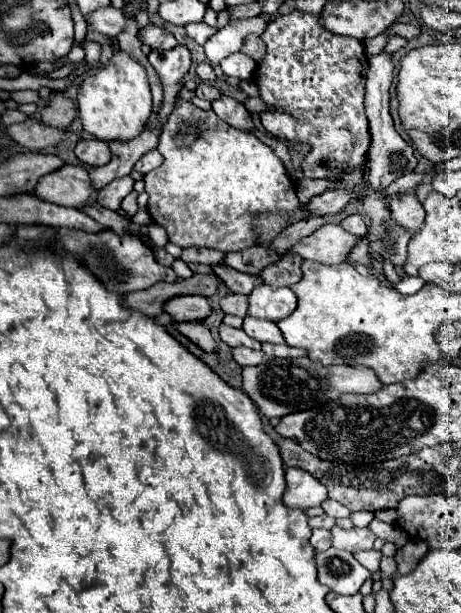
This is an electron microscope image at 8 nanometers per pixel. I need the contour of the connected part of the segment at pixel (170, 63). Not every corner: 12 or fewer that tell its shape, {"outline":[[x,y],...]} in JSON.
{"outline":[[185,45],[151,51],[165,89],[161,123],[173,109],[179,81],[191,67]]}

